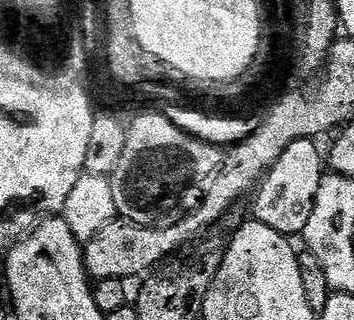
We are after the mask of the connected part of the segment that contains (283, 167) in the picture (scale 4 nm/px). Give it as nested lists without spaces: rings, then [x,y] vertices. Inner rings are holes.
[[[303,137],[286,151],[282,151],[279,159],[272,164],[272,168],[264,174],[255,190],[256,213],[255,220],[266,223],[274,231],[278,231],[283,237],[292,239],[303,234],[306,223],[310,223],[310,211],[314,211],[314,199],[318,199],[318,187],[326,175],[326,157],[315,140]]]

